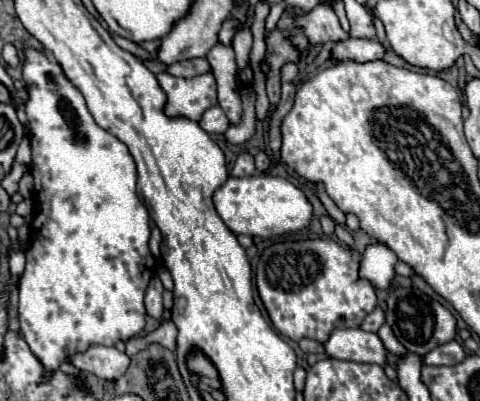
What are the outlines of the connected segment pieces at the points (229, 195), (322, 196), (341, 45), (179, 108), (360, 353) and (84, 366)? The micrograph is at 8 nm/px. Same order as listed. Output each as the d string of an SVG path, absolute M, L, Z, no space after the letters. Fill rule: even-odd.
M253 175L253 177L229 176L225 185L221 185L215 195L213 203L217 213L221 215L223 223L235 233L243 233L249 237L275 237L287 231L297 231L307 227L311 221L311 205L307 197L283 177L271 175Z
M317 183L317 191L319 191L319 199L329 215L334 218L336 222L345 226L345 214L335 205L332 199L327 195L326 191L323 191L323 185L319 185L319 183Z
M347 39L339 41L333 49L333 57L339 61L355 59L355 61L373 61L383 57L383 45L375 39Z
M211 71L191 79L159 73L157 81L167 95L163 111L169 117L187 117L191 121L199 121L209 107L217 105L215 77Z
M335 329L325 341L325 351L329 357L357 363L385 365L387 361L379 335L363 329Z
M93 345L89 351L73 355L69 359L75 367L79 367L85 373L93 373L99 379L115 381L129 369L129 357L115 347L103 347L103 345Z

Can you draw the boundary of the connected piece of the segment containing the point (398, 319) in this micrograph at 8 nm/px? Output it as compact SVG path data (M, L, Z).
M391 287L387 291L387 311L385 319L389 327L393 329L399 343L413 353L419 353L421 357L435 349L437 345L443 345L455 337L455 317L447 307L443 307L439 301L427 297L417 287Z

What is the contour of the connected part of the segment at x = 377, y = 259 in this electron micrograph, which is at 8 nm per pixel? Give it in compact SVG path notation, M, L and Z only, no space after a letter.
M381 243L369 245L363 253L359 275L363 279L369 279L375 287L387 289L395 275L395 271L393 271L395 263L397 263L397 257L389 247L385 247Z

